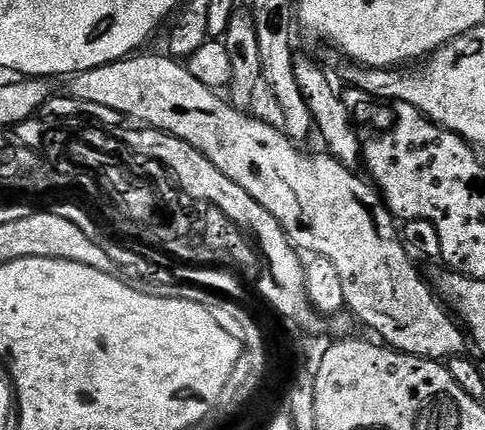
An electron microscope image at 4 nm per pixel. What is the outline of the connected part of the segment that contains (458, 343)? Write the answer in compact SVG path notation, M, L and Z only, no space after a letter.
M146 53L76 73L68 80L71 82L68 83L66 92L77 99L85 99L85 103L109 107L125 119L131 120L132 117L135 120L132 122L140 126L160 129L177 139L185 139L189 147L197 147L197 151L201 151L201 155L205 155L205 159L209 159L209 163L213 163L217 171L229 175L229 179L233 179L237 187L245 187L245 191L249 191L249 195L253 195L253 199L257 199L257 203L261 203L261 207L265 207L265 211L269 211L269 215L273 215L273 219L281 223L296 250L329 259L329 263L337 267L337 272L341 275L341 288L345 290L346 308L349 313L351 309L352 315L361 324L368 325L380 342L411 357L429 357L440 363L464 356L468 352L466 349L467 345L469 349L469 341L464 330L441 304L432 286L428 282L426 285L419 278L414 265L416 262L401 240L396 218L387 208L382 196L370 184L367 186L355 169L347 169L330 155L306 157L297 150L300 148L297 148L296 142L282 128L275 126L274 129L273 126L250 117L250 112L236 109L230 100L223 98L222 101L218 97L220 94L201 83L201 79L186 64L170 55L154 57L153 54Z

